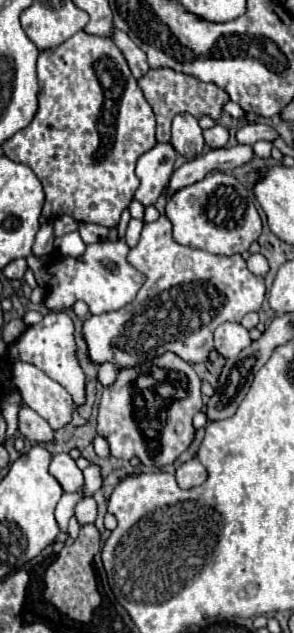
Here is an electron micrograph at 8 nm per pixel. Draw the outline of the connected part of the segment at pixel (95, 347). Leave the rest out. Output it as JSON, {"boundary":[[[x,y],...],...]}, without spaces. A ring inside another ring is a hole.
{"boundary":[[[160,215],[158,221],[144,227],[140,243],[128,253],[128,263],[144,273],[146,281],[138,291],[138,297],[124,309],[92,315],[86,319],[82,333],[88,343],[90,359],[94,363],[110,361],[122,369],[144,363],[146,359],[154,359],[154,355],[162,355],[166,351],[176,353],[188,363],[204,363],[208,359],[208,353],[214,349],[214,329],[226,321],[242,321],[246,313],[258,311],[264,301],[264,277],[250,273],[242,255],[214,255],[176,243],[172,237],[172,221],[166,215]]]}

